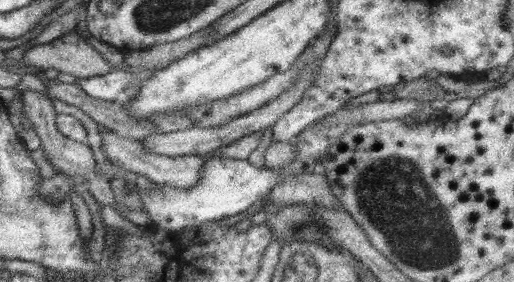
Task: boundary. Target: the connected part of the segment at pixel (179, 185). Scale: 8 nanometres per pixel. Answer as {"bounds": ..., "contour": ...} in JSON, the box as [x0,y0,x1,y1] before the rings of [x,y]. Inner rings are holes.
{"bounds":[98,127,205,189],"contour":[[[98,127],[98,133],[102,138],[103,153],[110,164],[114,163],[124,170],[144,176],[155,185],[168,184],[171,185],[170,187],[176,187],[176,189],[186,189],[186,187],[190,187],[189,185],[196,183],[200,177],[200,171],[202,171],[205,160],[200,159],[198,155],[169,157],[150,154],[143,150],[143,142],[134,142],[134,140],[116,136],[114,131],[104,127]]]}

